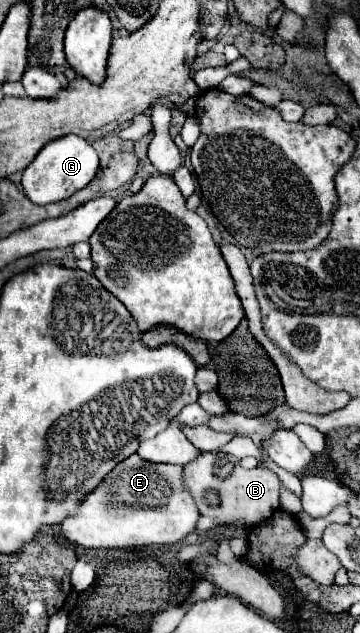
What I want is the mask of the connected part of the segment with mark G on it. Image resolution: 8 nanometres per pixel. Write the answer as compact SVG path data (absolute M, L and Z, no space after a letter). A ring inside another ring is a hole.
M68 134L62 138L50 140L38 152L38 156L26 166L26 170L22 172L22 188L24 188L24 194L38 206L60 202L70 198L80 188L84 188L96 176L98 166L100 166L98 154L92 148L92 144L88 144L84 138L76 134Z

